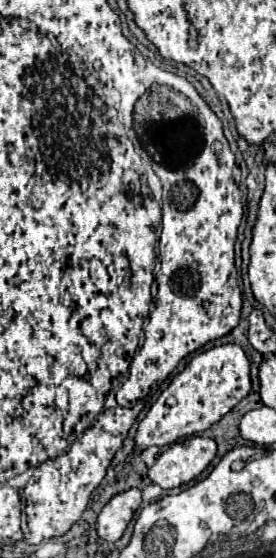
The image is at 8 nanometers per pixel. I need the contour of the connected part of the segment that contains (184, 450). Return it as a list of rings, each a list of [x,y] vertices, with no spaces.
[[[194,435],[172,443],[148,469],[148,479],[162,489],[174,489],[196,479],[214,459],[216,441]]]

